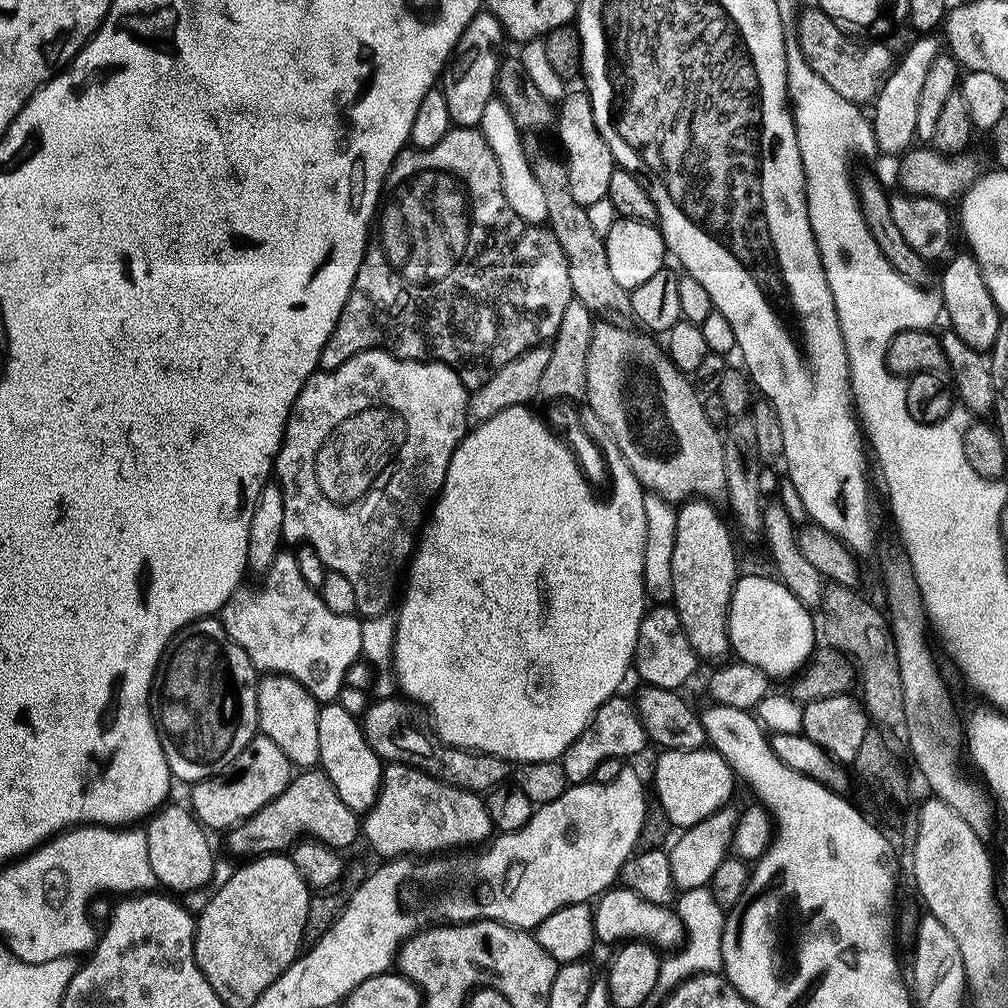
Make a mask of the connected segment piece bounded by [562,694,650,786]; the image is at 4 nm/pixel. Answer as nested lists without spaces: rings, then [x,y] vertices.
[[[617,694],[607,700],[598,710],[598,714],[590,722],[590,726],[566,750],[562,758],[564,773],[569,785],[587,784],[595,777],[598,766],[611,760],[631,761],[631,756],[640,756],[650,748],[648,732],[640,720],[640,712],[631,699],[623,700],[623,695]]]

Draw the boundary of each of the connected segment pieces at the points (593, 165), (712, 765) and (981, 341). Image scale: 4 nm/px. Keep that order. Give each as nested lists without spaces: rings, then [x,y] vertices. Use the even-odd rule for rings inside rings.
[[[580,90],[573,94],[565,95],[558,108],[558,125],[560,124],[560,140],[568,151],[566,163],[568,177],[570,178],[570,194],[584,208],[594,206],[594,202],[607,200],[610,190],[610,178],[614,178],[617,170],[616,159],[612,156],[610,146],[602,138],[598,130],[598,122],[594,120],[594,106],[592,97],[587,91]]]
[[[701,750],[699,752],[670,752],[665,751],[663,753],[664,756],[660,761],[656,764],[656,792],[654,788],[654,796],[660,799],[659,807],[665,812],[665,814],[670,818],[670,822],[672,823],[673,829],[676,830],[687,830],[693,828],[694,826],[698,826],[702,822],[706,822],[706,818],[710,818],[713,816],[715,812],[721,812],[722,809],[729,807],[733,802],[732,795],[736,792],[736,784],[738,785],[738,777],[735,772],[733,772],[731,766],[726,762],[726,758],[722,758],[720,753],[715,750]]]
[[[970,254],[954,256],[947,261],[948,269],[945,270],[944,277],[940,280],[940,289],[938,289],[942,297],[942,308],[946,313],[946,320],[948,316],[949,322],[952,323],[949,324],[951,331],[956,332],[958,338],[966,342],[966,345],[978,352],[991,353],[996,347],[1002,319],[1001,310],[994,302],[986,286],[986,278],[974,257]]]

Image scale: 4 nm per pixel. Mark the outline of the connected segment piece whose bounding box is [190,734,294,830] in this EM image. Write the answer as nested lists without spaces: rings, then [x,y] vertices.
[[[260,734],[250,742],[250,746],[246,746],[244,753],[232,763],[227,772],[215,776],[213,780],[203,780],[191,789],[190,808],[205,829],[231,830],[277,800],[293,779],[294,766],[288,761],[286,754],[278,750],[278,742]]]

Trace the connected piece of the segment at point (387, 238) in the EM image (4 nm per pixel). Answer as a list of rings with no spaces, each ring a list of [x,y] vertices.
[[[453,127],[452,131],[446,134],[446,138],[442,138],[442,142],[434,146],[434,150],[401,152],[400,157],[388,172],[388,181],[384,184],[378,215],[370,232],[368,248],[374,254],[365,254],[360,267],[360,272],[366,272],[366,284],[352,287],[352,293],[344,307],[345,310],[350,310],[350,316],[348,316],[349,358],[346,358],[346,362],[350,362],[350,358],[363,352],[388,352],[400,360],[417,360],[423,364],[444,364],[459,374],[460,381],[468,389],[475,390],[486,386],[490,378],[498,374],[498,370],[510,366],[510,362],[522,358],[522,354],[555,341],[566,309],[574,299],[570,266],[562,250],[562,242],[558,242],[551,228],[527,224],[513,210],[504,193],[502,170],[498,166],[498,158],[494,150],[490,150],[490,142],[486,142],[483,132],[475,128]]]

